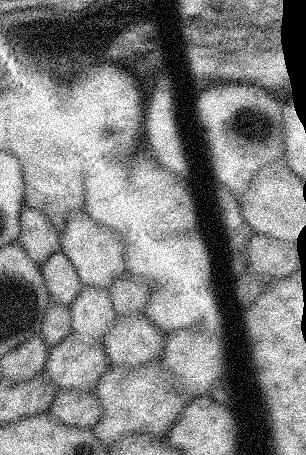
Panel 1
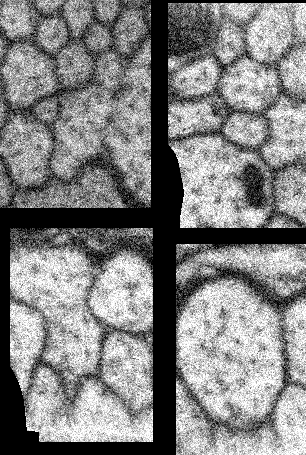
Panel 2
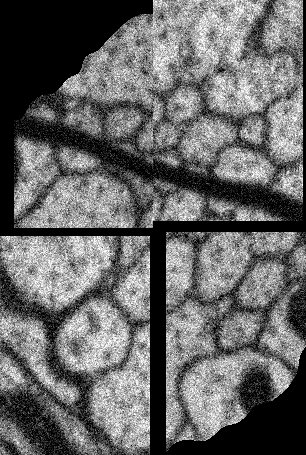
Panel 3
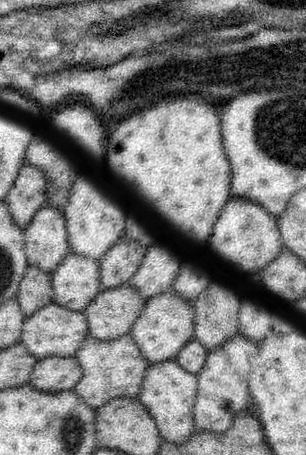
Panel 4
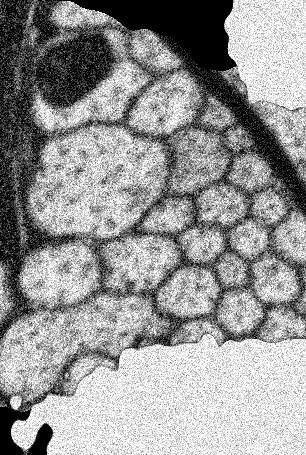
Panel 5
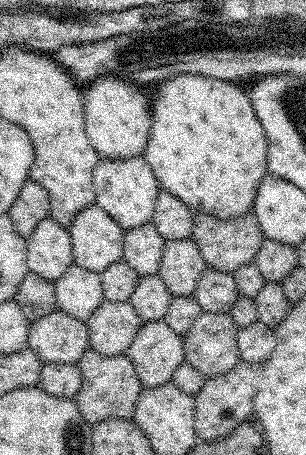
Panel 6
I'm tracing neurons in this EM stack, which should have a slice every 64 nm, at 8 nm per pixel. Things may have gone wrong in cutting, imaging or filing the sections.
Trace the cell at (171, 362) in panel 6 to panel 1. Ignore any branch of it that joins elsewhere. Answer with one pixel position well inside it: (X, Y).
(205, 357)

